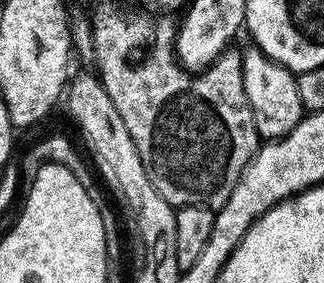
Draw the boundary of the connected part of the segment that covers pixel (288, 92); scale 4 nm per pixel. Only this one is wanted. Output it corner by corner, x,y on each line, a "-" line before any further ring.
249,46
241,52
241,65
243,66
243,90
247,90
247,102
251,102
251,114
255,118
258,137
268,142
278,140
295,126
299,126
301,117
306,115
303,102
299,98
297,76
290,68
276,64
263,50
256,46

